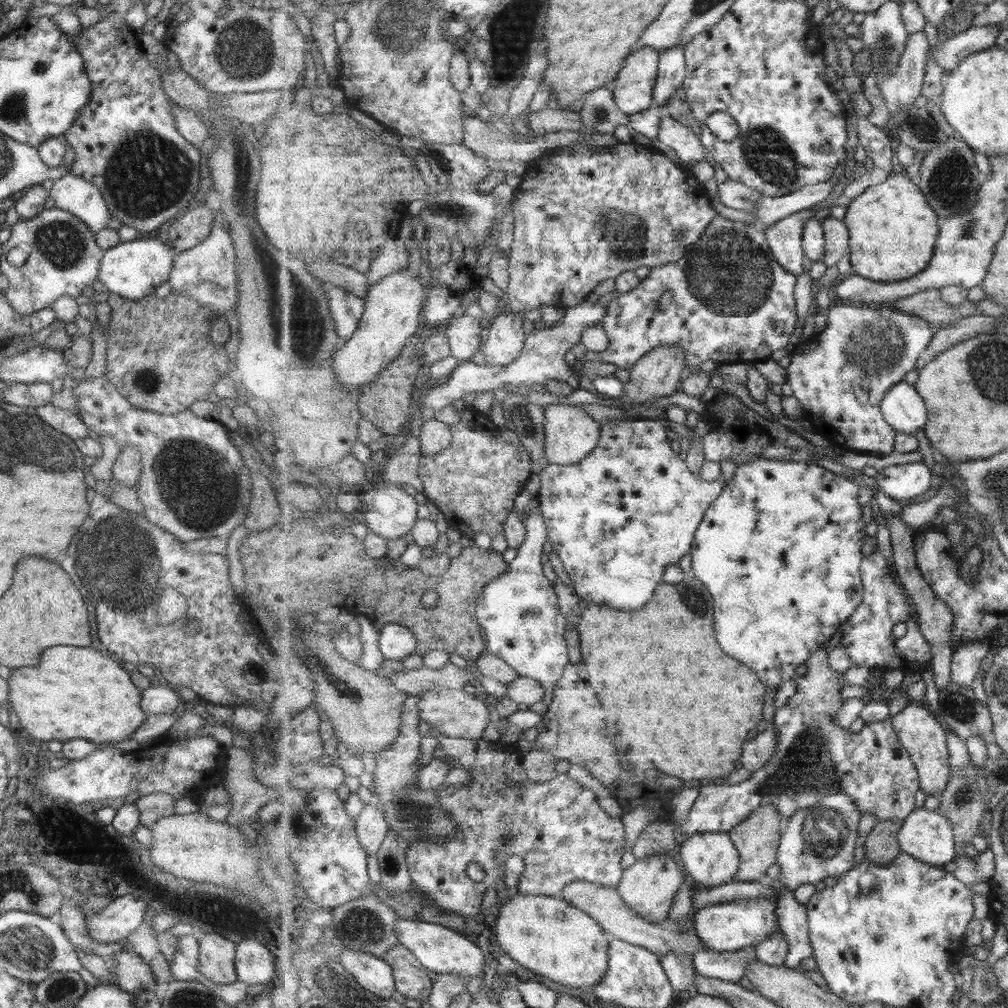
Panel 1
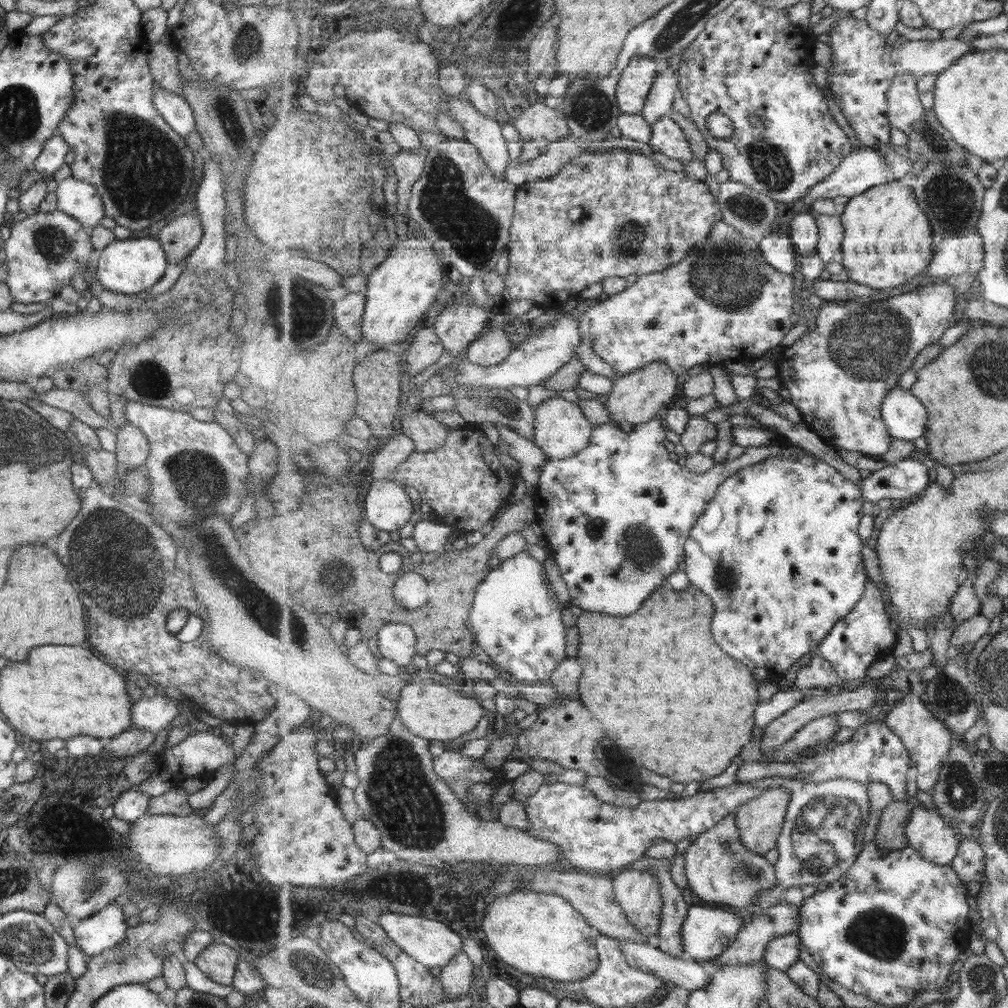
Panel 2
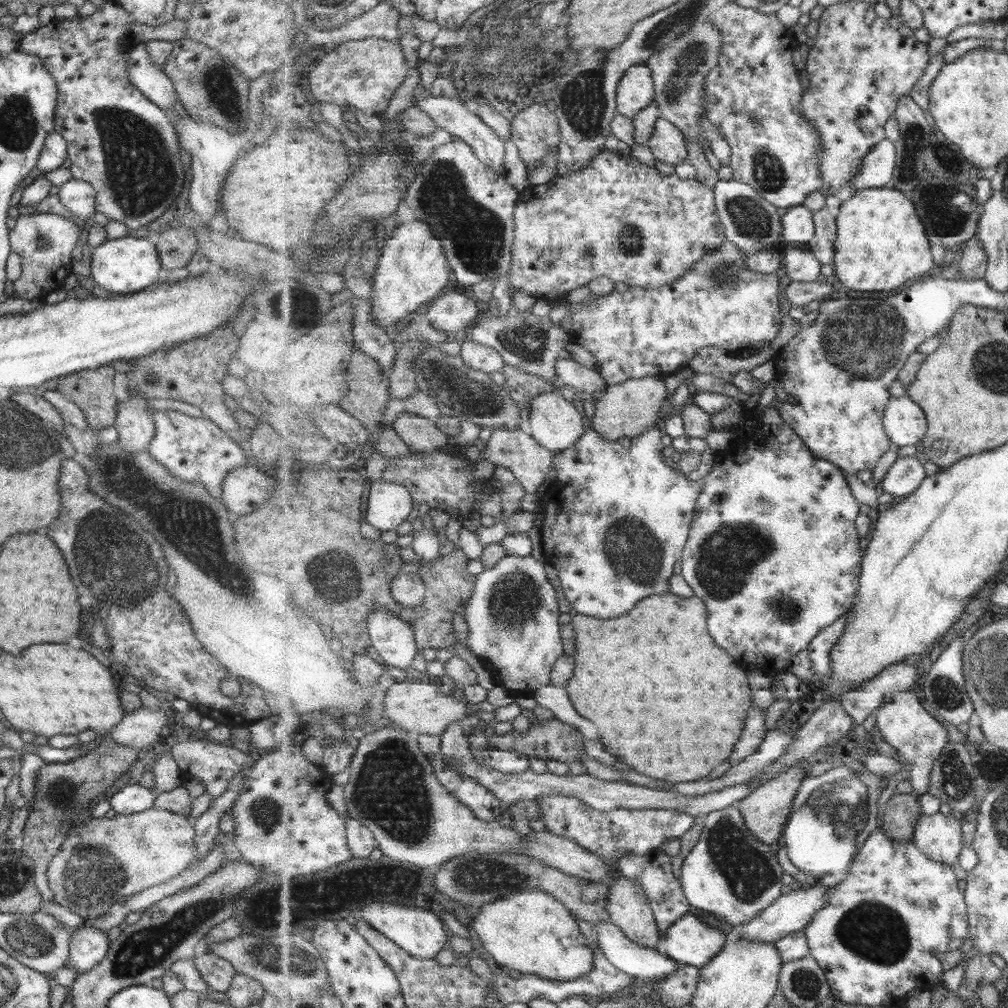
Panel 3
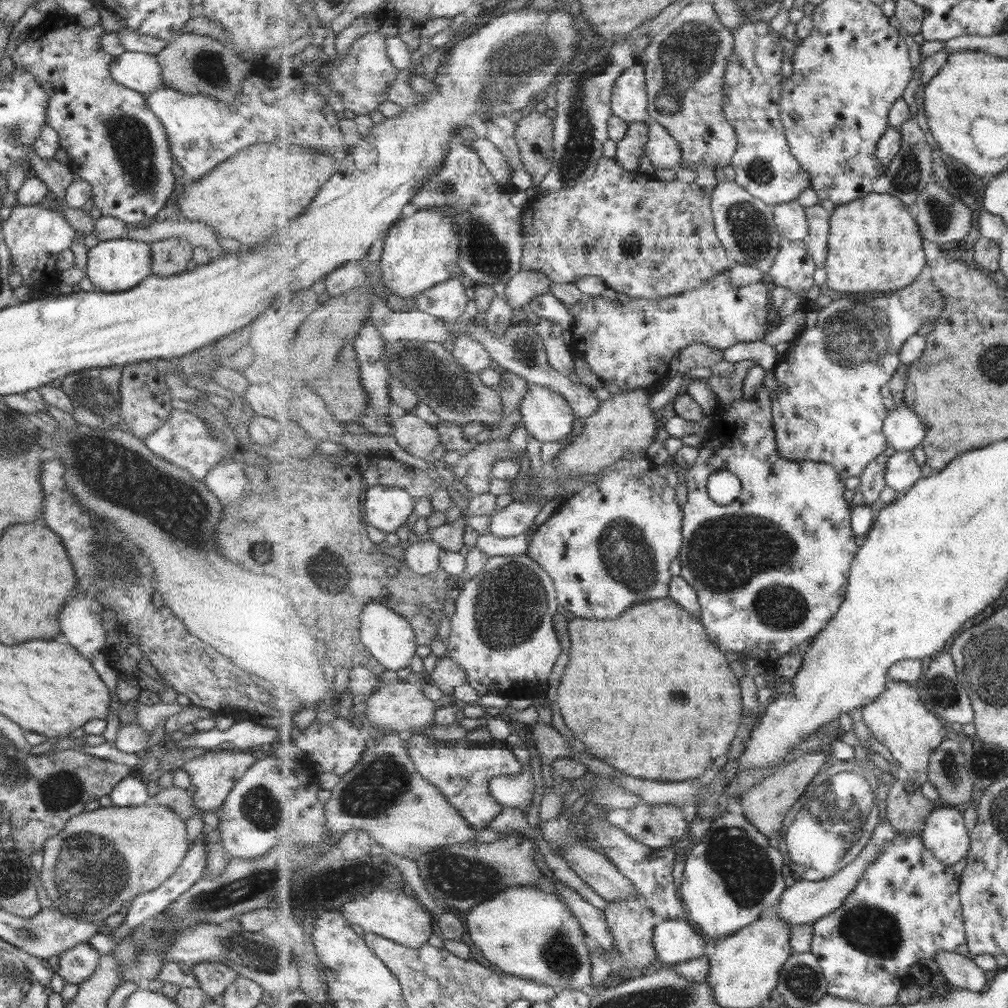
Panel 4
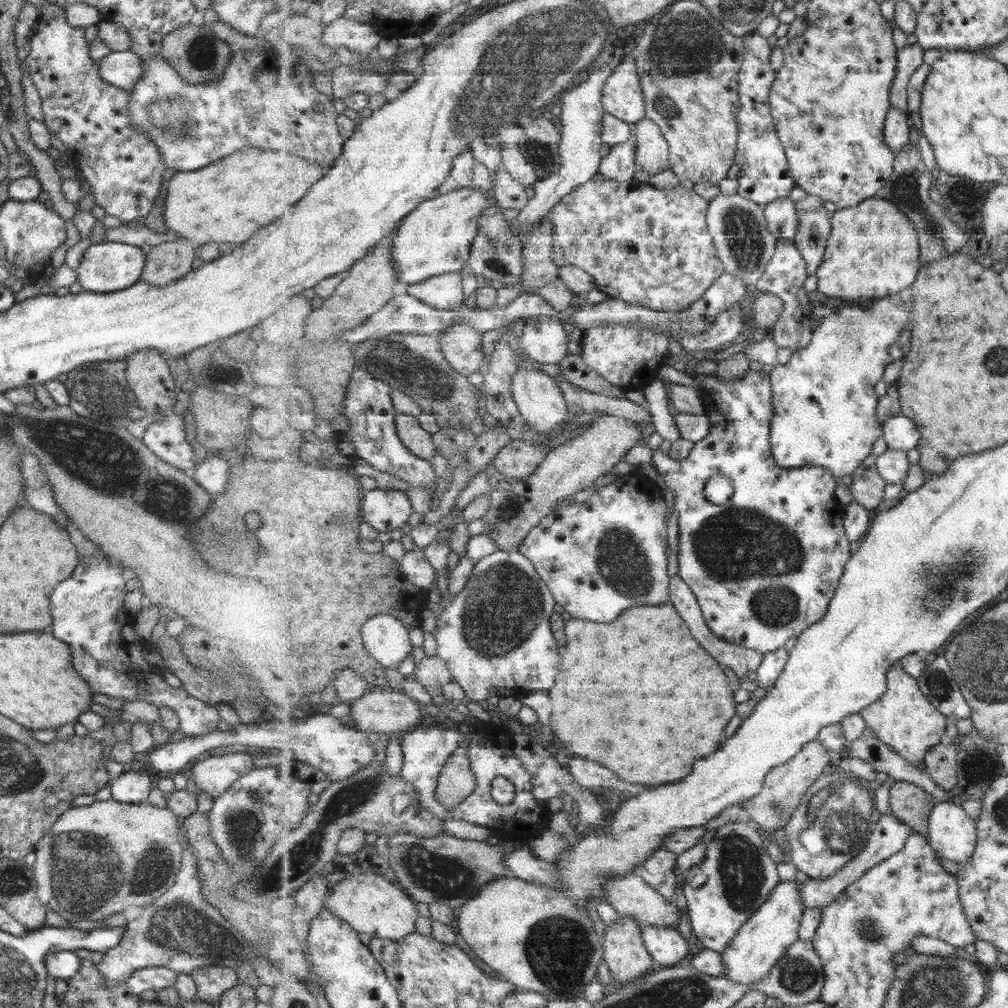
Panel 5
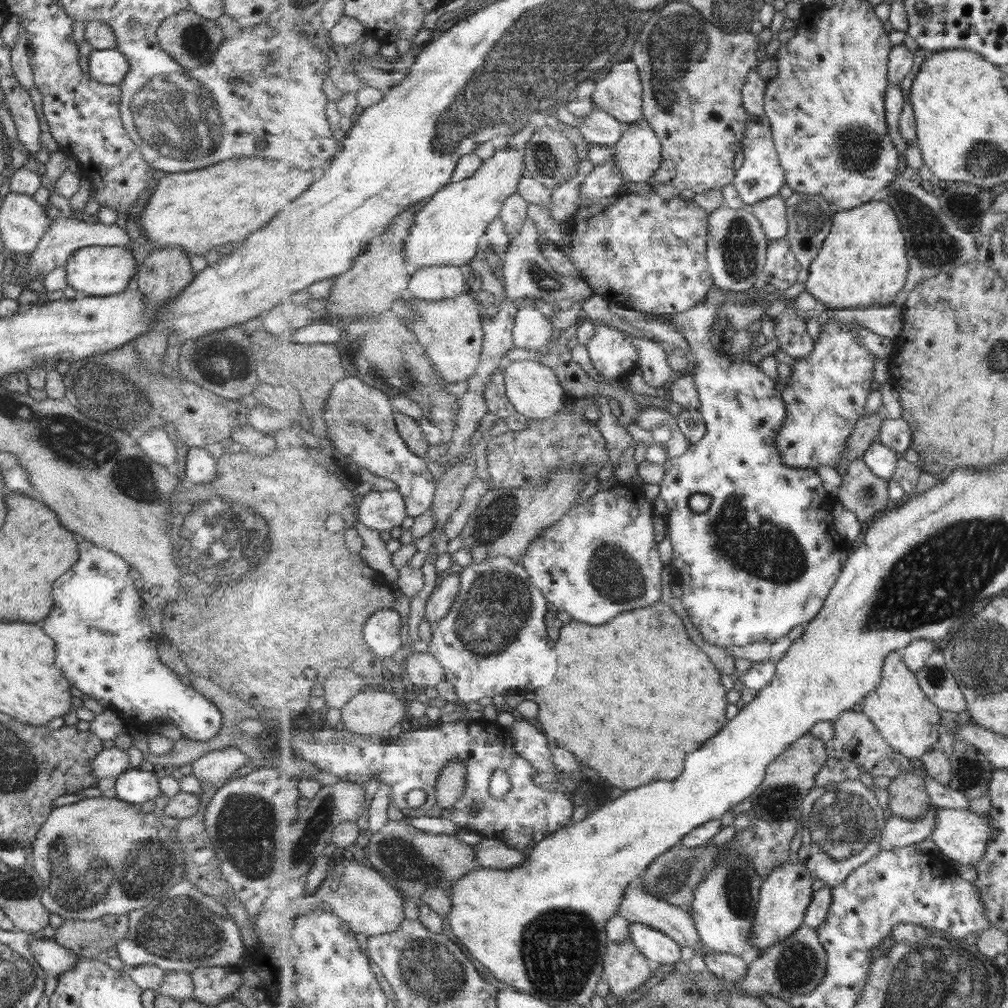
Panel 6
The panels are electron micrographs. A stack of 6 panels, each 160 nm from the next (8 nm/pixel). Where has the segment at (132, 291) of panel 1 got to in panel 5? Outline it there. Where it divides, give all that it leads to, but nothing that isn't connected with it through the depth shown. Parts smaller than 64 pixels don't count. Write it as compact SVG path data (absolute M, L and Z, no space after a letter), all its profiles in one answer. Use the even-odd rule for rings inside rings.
M98 242L89 245L79 260L79 266L74 269L76 281L82 290L87 292L113 292L132 286L140 280L146 255L141 253L139 247L120 242Z

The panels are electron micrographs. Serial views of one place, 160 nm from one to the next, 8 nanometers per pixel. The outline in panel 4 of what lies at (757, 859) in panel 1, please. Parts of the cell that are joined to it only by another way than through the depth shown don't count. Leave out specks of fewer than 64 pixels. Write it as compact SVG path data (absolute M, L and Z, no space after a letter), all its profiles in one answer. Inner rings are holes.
M819 750L797 757L794 761L787 763L767 778L764 778L763 781L758 782L739 798L740 804L743 806L743 813L769 838L781 838L780 830L783 828L787 812L793 808L793 804L801 798L801 795L806 792L807 787L814 781L814 778L829 763L829 756Z

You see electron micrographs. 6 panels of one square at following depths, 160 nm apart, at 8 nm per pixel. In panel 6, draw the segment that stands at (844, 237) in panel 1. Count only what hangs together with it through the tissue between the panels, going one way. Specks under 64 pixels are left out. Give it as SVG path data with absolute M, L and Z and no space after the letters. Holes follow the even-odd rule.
M795 193L791 198L786 200L786 205L789 228L785 237L789 241L795 258L797 258L797 261L802 265L798 274L798 282L803 284L806 283L809 278L813 260L816 260L819 254L821 254L825 239L830 235L832 218L835 213L831 211L829 202L820 195Z

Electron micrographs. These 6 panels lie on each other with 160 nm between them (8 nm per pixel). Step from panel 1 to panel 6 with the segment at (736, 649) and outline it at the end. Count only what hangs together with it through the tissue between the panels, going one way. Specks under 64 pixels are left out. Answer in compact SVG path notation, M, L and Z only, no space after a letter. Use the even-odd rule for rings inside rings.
M714 285L710 290L707 299L694 306L687 312L675 312L673 314L652 314L650 317L661 319L663 322L674 324L688 340L690 345L694 369L692 376L699 391L701 405L699 410L702 412L706 422L707 434L691 447L683 456L679 458L667 459L664 462L666 470L663 482L660 484L660 495L663 500L666 500L668 512L665 514L667 520L667 531L669 532L670 542L673 546L672 559L670 565L675 568L675 578L677 584L683 589L683 606L688 612L690 622L696 630L702 635L704 641L717 646L747 646L757 642L777 642L779 638L787 637L787 634L799 625L807 625L811 623L819 612L823 609L831 589L837 584L838 578L842 573L841 558L848 555L848 545L842 540L841 535L836 529L834 523L834 505L837 504L836 497L825 492L823 480L817 474L816 469L796 469L783 462L782 454L778 449L778 434L782 432L784 422L787 418L786 403L781 398L781 390L776 379L765 374L758 363L753 363L748 360L735 360L731 357L727 350L723 347L713 346L711 344L711 330L715 324L716 316L721 305L729 302L729 290L724 290L720 286Z

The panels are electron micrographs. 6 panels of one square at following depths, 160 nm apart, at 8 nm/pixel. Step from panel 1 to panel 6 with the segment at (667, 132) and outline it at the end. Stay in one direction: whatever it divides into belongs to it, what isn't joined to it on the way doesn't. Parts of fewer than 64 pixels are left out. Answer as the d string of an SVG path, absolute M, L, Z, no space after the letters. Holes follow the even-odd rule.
M644 118L624 126L620 142L613 147L617 166L631 183L649 182L662 165L662 143Z

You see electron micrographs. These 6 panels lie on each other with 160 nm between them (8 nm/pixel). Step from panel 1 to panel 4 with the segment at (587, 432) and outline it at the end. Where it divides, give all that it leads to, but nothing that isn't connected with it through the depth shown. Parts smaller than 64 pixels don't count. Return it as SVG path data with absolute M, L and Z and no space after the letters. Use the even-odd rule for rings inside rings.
M530 383L520 406L522 421L531 435L543 442L561 442L573 432L574 410L558 392Z

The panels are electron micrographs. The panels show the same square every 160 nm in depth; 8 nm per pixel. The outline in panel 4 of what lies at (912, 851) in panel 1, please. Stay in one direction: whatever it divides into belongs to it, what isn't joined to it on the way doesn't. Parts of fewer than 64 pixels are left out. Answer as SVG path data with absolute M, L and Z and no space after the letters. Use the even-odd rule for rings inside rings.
M943 804L927 818L921 838L939 860L952 865L970 854L970 831L962 809Z

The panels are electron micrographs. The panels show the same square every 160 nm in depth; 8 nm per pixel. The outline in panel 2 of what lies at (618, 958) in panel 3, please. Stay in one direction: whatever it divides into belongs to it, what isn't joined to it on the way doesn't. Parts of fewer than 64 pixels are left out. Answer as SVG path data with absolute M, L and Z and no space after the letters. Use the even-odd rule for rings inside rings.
M620 940L621 952L627 962L639 970L662 978L665 982L694 991L710 985L710 968L706 964L688 961L663 952L656 943Z

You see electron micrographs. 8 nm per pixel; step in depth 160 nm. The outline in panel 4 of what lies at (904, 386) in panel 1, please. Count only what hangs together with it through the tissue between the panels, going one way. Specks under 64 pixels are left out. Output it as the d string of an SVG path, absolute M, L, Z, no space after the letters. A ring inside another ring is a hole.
M905 402L890 406L884 422L884 433L895 451L912 451L927 438L925 424Z

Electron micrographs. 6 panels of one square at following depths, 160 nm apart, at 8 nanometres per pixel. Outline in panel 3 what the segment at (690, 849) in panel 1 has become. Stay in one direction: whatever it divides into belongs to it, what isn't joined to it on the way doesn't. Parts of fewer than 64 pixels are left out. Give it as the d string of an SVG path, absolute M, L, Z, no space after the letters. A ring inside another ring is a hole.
M737 805L724 808L723 810L710 812L705 817L705 826L700 839L695 845L695 848L688 854L687 858L685 858L682 863L680 881L682 882L683 890L685 891L689 904L692 904L693 907L699 908L699 910L705 910L705 912L711 912L711 914L714 914L719 921L723 920L723 922L727 922L727 924L731 924L732 926L745 926L753 921L754 918L757 918L767 907L773 905L783 894L783 876L785 876L786 872L783 870L784 868L778 859L778 855L771 852L769 845L760 841L750 831L750 828L746 825L746 820Z

